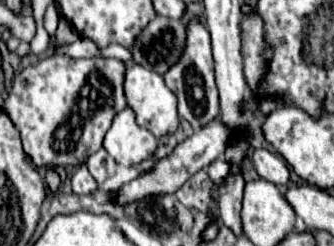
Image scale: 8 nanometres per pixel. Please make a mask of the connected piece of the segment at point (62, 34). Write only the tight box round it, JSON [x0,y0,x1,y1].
[55,18,79,46]

